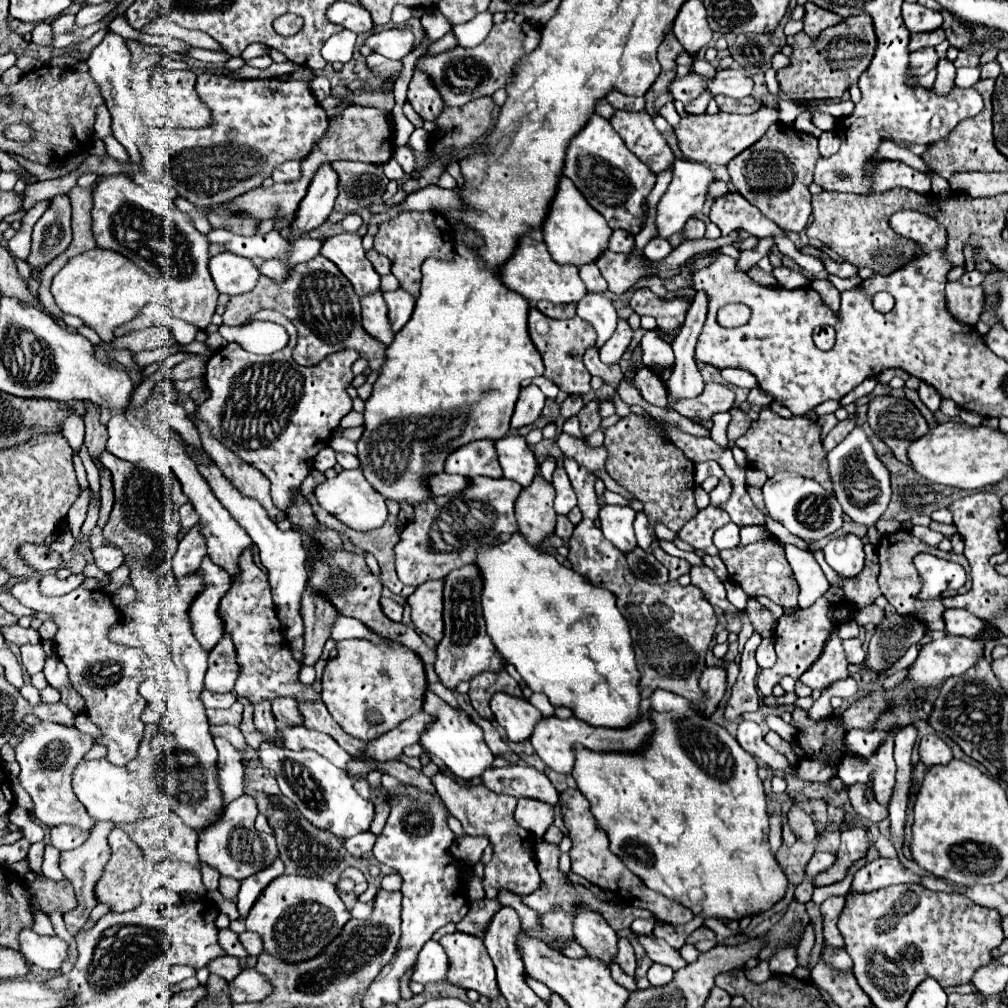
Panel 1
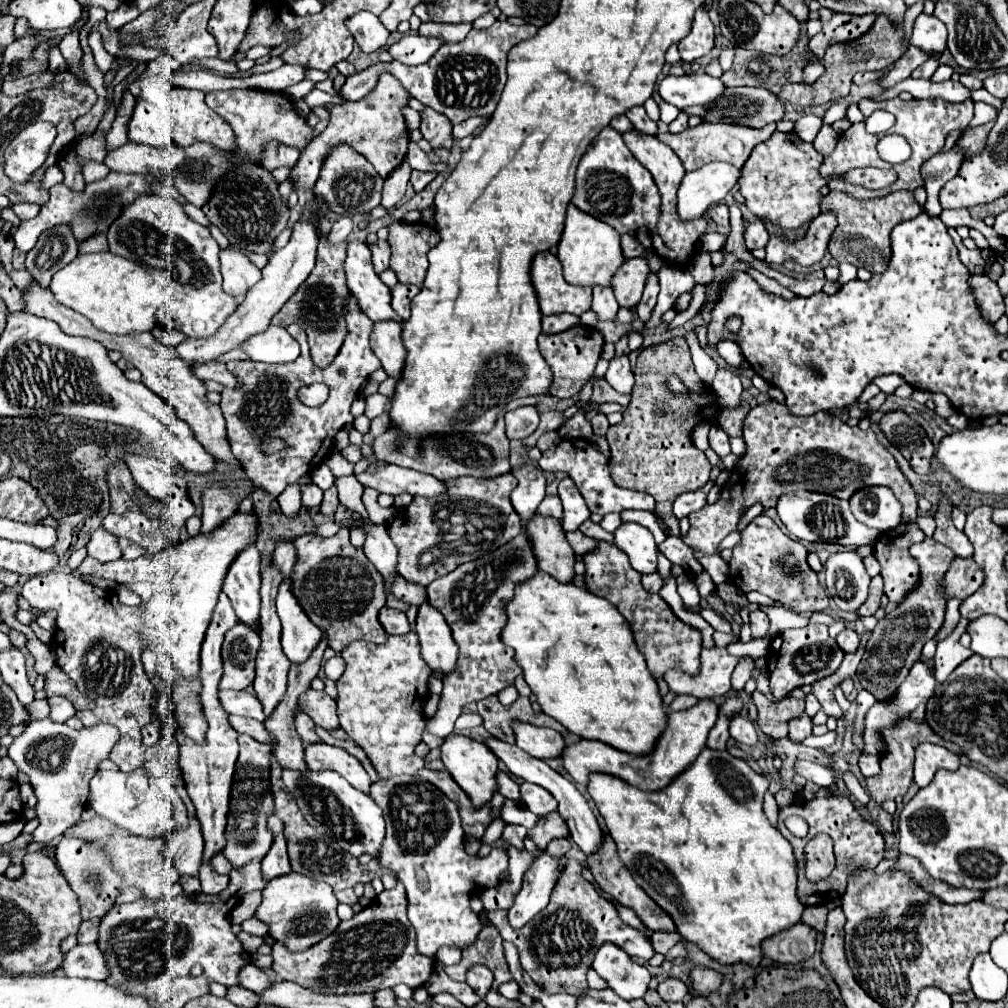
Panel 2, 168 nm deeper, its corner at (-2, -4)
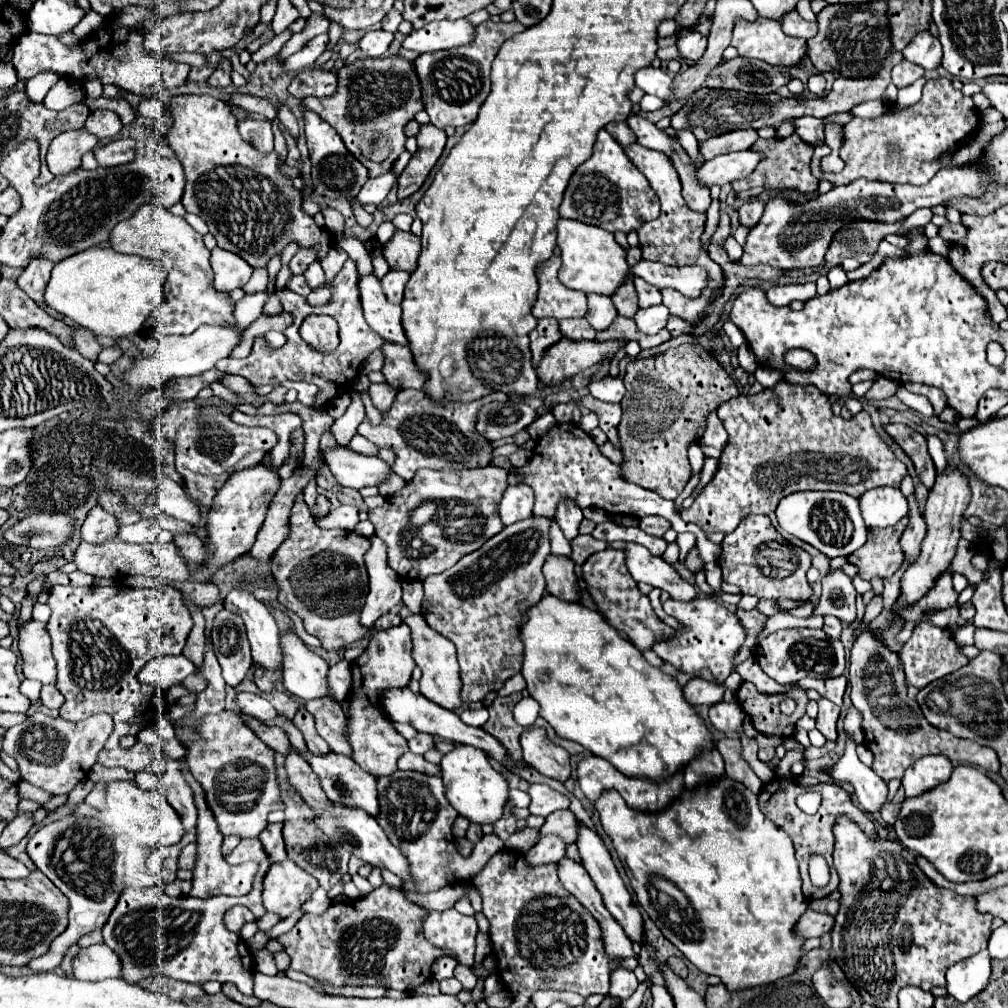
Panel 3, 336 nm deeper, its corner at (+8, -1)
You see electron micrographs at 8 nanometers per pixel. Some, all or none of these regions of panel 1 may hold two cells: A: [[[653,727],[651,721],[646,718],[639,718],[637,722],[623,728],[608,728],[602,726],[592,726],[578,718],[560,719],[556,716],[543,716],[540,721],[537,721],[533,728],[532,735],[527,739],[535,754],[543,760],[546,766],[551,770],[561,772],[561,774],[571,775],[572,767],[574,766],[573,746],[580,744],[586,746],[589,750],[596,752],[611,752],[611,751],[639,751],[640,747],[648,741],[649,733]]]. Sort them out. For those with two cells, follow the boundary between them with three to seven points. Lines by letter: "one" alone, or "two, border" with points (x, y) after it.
A: one

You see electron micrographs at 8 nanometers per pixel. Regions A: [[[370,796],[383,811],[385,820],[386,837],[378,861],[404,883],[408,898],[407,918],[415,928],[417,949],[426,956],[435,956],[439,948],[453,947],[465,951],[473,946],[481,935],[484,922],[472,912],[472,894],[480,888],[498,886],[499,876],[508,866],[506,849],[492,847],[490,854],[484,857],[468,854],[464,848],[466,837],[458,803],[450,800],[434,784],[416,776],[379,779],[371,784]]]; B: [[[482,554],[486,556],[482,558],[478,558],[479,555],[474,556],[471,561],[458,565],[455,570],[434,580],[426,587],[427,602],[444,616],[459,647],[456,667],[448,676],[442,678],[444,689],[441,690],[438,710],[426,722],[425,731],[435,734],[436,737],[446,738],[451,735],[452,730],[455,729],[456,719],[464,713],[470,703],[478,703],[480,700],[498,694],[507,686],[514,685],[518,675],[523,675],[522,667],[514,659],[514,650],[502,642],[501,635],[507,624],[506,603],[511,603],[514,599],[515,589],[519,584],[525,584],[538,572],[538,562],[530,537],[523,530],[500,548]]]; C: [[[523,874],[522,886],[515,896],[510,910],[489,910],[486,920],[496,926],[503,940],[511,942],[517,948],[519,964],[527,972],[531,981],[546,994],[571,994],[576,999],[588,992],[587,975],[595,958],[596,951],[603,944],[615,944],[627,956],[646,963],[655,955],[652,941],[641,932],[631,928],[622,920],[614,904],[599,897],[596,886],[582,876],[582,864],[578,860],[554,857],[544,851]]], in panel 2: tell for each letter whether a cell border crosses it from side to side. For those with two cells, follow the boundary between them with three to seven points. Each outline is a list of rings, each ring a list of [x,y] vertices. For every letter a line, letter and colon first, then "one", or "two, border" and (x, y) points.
A: one
B: one
C: two, border (565, 859), (546, 905), (536, 915), (520, 927), (513, 927), (507, 920), (507, 911)

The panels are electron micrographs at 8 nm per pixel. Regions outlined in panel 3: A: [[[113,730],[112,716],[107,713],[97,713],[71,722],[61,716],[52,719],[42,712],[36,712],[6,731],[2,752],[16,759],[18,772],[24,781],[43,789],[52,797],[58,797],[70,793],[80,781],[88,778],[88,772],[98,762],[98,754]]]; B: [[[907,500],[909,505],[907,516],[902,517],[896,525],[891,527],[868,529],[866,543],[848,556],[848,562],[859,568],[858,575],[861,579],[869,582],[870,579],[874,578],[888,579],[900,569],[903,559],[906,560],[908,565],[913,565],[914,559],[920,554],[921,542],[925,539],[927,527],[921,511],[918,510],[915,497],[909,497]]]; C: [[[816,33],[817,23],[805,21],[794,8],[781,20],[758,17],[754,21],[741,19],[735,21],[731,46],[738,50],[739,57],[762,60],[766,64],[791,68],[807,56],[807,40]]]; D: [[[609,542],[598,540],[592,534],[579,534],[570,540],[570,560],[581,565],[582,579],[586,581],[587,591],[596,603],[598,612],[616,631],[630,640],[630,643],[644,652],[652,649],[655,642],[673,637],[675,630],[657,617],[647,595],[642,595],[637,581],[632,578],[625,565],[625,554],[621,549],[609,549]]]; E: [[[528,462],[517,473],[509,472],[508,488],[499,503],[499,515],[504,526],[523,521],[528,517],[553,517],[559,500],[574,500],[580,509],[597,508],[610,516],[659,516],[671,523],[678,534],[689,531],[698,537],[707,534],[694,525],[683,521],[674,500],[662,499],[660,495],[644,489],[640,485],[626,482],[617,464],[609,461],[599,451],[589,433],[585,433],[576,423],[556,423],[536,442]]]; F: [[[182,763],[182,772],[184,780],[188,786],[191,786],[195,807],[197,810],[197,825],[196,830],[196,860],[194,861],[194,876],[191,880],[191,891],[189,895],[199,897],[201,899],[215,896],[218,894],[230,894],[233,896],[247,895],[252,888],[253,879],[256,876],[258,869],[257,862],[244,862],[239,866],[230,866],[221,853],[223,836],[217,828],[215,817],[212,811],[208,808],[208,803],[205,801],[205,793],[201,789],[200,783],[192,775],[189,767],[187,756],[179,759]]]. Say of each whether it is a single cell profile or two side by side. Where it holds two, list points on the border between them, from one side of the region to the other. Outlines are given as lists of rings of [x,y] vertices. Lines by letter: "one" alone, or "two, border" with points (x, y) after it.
A: one
B: two, border (908, 515), (907, 524), (898, 539), (904, 558)
C: two, border (781, 20), (781, 28), (789, 36), (798, 36), (806, 40)
D: two, border (606, 548), (594, 552), (581, 566)
E: two, border (509, 484), (524, 483), (532, 490), (534, 496), (532, 505), (533, 515)
F: one

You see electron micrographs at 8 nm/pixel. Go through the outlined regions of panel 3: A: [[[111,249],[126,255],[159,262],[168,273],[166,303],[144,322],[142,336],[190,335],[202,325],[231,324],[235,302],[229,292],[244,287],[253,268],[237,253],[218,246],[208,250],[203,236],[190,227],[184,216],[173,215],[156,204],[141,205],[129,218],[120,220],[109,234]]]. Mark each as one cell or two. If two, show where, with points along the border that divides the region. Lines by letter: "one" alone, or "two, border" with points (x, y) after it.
A: two, border (211, 250), (208, 260), (213, 272), (212, 285), (217, 290), (228, 292)

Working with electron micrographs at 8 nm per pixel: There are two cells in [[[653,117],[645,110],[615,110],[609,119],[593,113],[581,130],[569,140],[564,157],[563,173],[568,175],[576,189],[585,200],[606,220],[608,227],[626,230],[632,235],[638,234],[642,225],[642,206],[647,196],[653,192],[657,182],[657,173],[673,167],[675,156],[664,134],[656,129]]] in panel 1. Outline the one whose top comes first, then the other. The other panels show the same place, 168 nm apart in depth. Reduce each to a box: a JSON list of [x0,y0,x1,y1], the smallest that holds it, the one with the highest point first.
[[609,110,675,173],[563,113,657,234]]

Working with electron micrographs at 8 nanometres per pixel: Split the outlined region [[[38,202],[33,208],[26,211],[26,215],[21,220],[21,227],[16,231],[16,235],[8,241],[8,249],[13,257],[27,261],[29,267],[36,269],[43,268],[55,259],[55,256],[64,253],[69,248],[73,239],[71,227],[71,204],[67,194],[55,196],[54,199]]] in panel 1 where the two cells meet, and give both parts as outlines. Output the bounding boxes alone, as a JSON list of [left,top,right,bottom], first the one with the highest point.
[[27,194,73,268],[8,201,49,261]]

